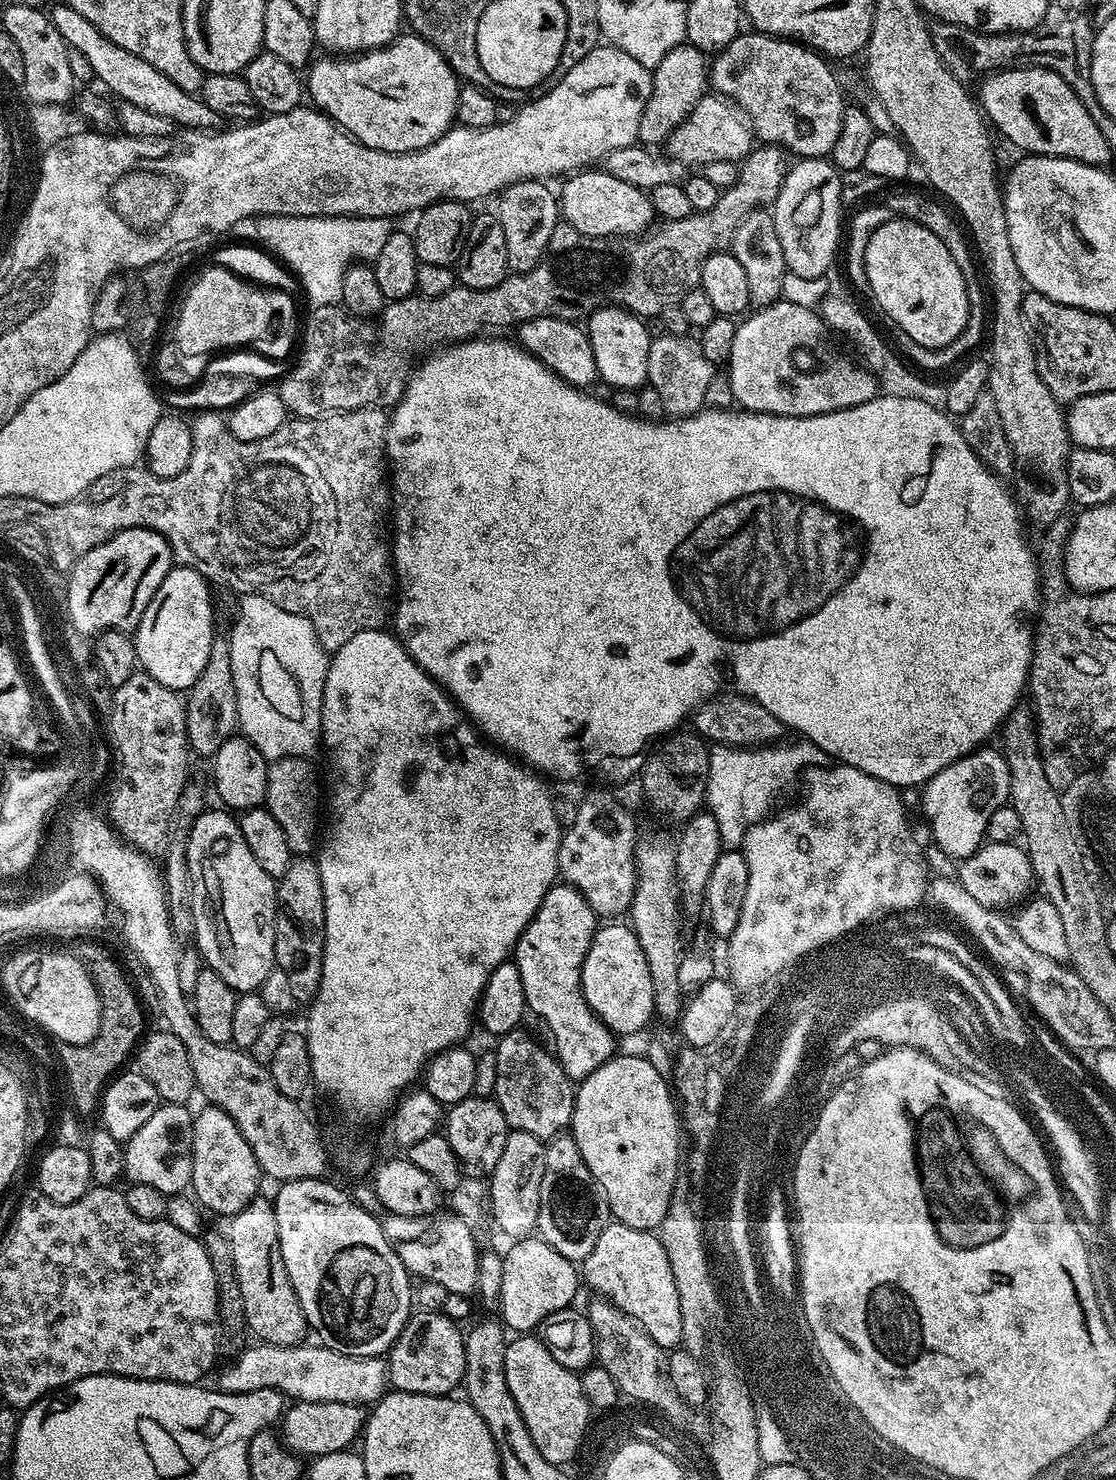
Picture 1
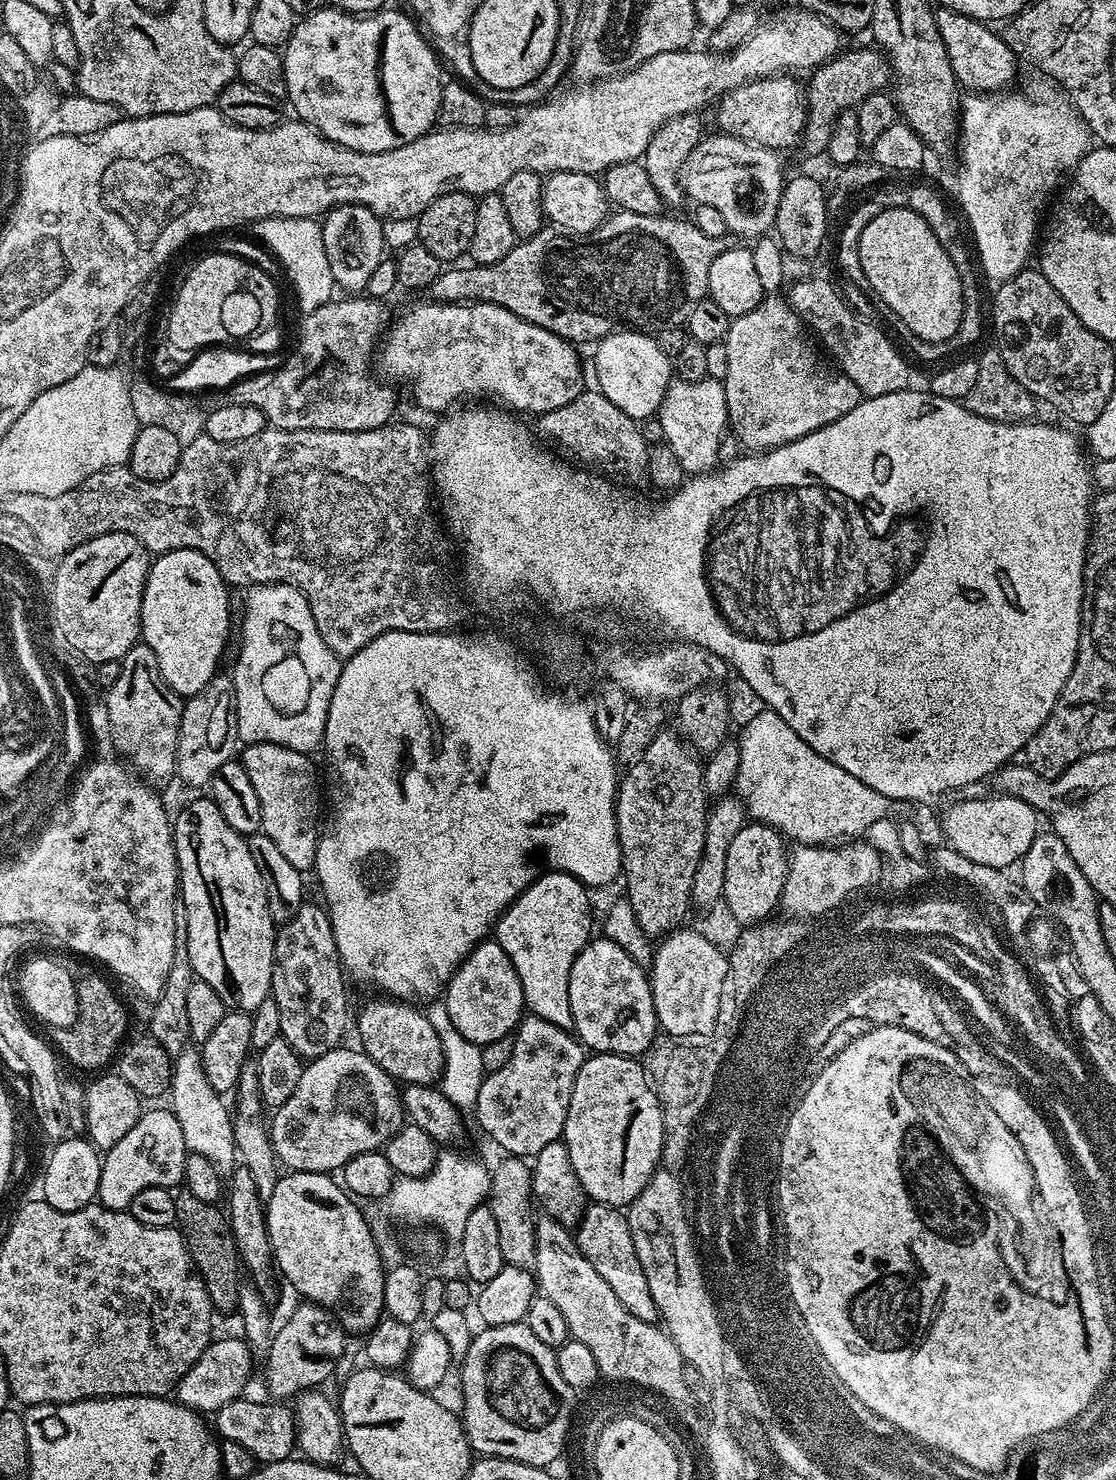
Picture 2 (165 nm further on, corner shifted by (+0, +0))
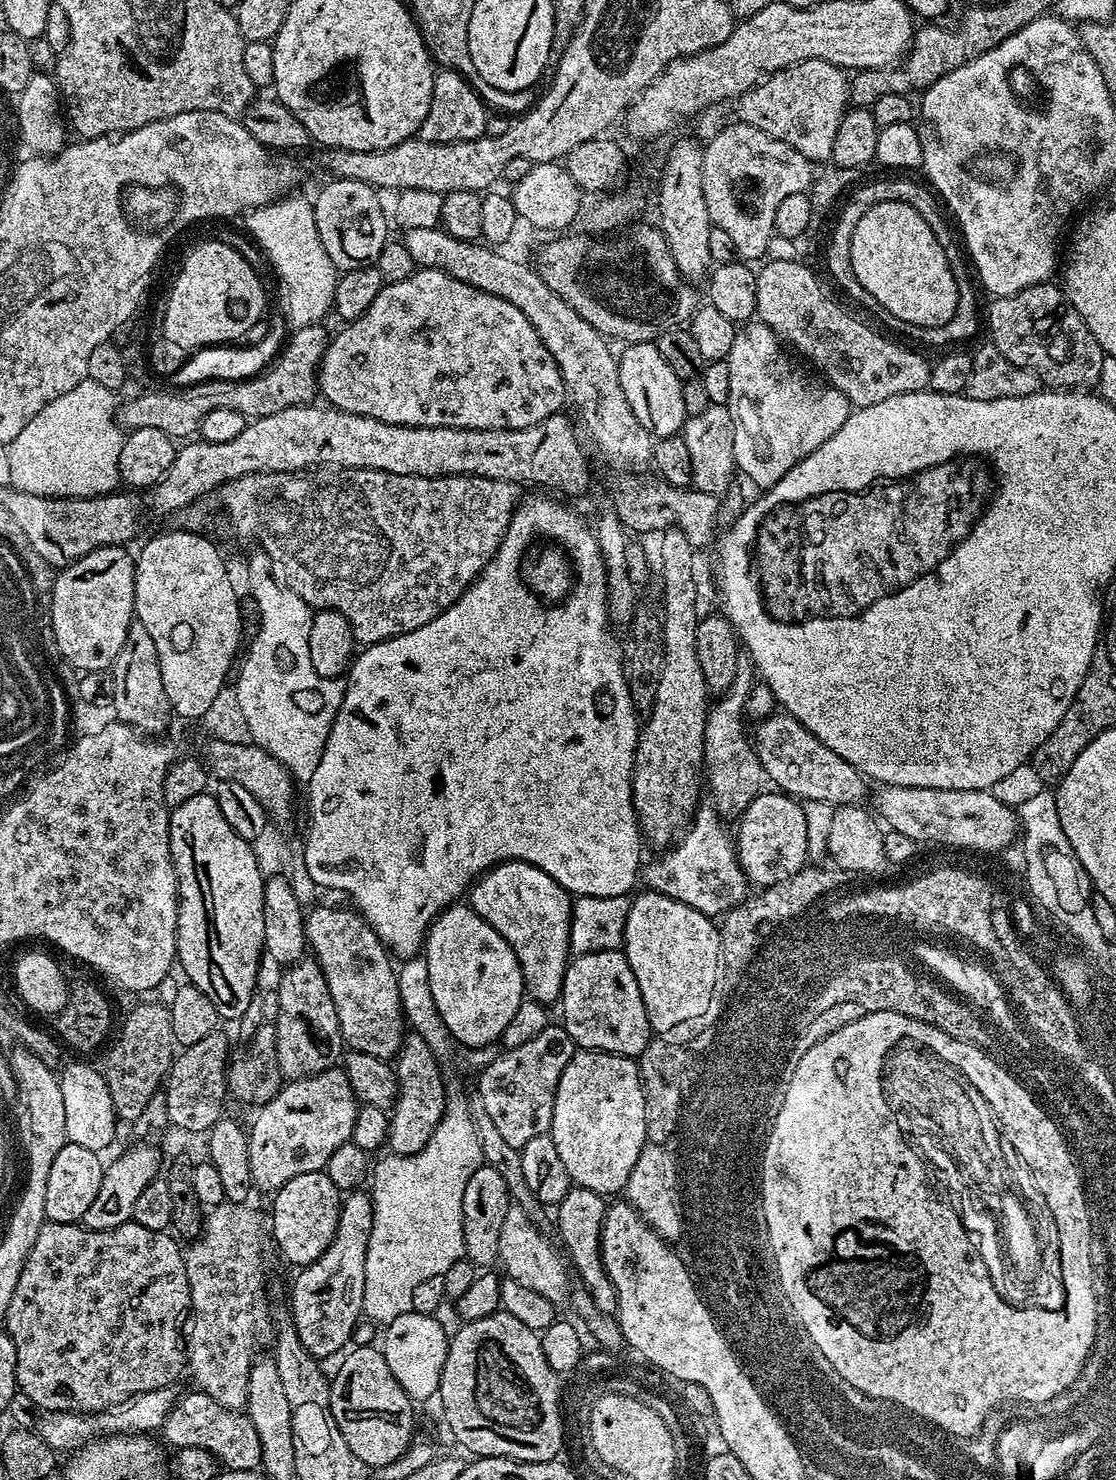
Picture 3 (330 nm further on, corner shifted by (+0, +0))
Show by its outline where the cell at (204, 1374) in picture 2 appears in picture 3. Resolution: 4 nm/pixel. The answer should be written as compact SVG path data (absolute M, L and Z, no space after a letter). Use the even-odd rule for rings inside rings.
M174 1386L159 1387L158 1390L142 1391L131 1395L126 1402L116 1403L104 1411L96 1413L50 1412L45 1413L38 1424L40 1436L57 1452L77 1449L95 1437L106 1438L110 1435L148 1434L161 1429L170 1410L179 1399L179 1391Z

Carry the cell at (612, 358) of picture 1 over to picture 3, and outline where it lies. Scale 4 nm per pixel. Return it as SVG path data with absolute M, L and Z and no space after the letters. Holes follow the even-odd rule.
M655 343L628 344L625 352L619 353L620 377L622 390L626 390L626 399L630 402L630 410L634 410L634 418L646 426L646 430L656 440L675 436L684 427L686 411L684 412L685 385L666 366L666 358L658 354Z

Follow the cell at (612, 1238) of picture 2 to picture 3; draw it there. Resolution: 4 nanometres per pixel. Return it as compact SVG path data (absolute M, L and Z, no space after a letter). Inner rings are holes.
M573 1186L569 1188L566 1198L562 1198L562 1202L555 1205L554 1212L556 1212L556 1232L560 1235L561 1242L564 1243L563 1251L570 1261L571 1267L573 1269L576 1267L580 1274L580 1278L584 1282L583 1289L590 1293L600 1312L612 1314L616 1310L616 1291L612 1285L612 1279L604 1269L602 1250L600 1249L600 1235L604 1229L606 1211L604 1200L605 1197L601 1193Z

